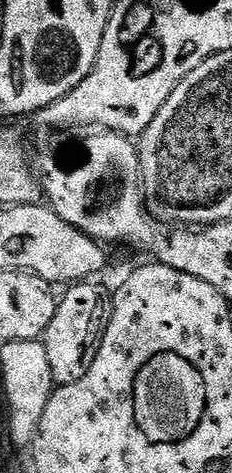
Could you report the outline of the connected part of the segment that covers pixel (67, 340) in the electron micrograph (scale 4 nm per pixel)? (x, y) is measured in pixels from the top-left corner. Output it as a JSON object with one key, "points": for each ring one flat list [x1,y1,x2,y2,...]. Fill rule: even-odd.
{"points":[[81,281,71,284,65,295,59,296,54,321,44,330,42,342,46,349,46,358,50,360,50,373,56,387,74,385,74,381,82,381,90,365,94,365,94,357,98,357,98,349,104,340,108,322,112,316,112,295,97,281]]}

